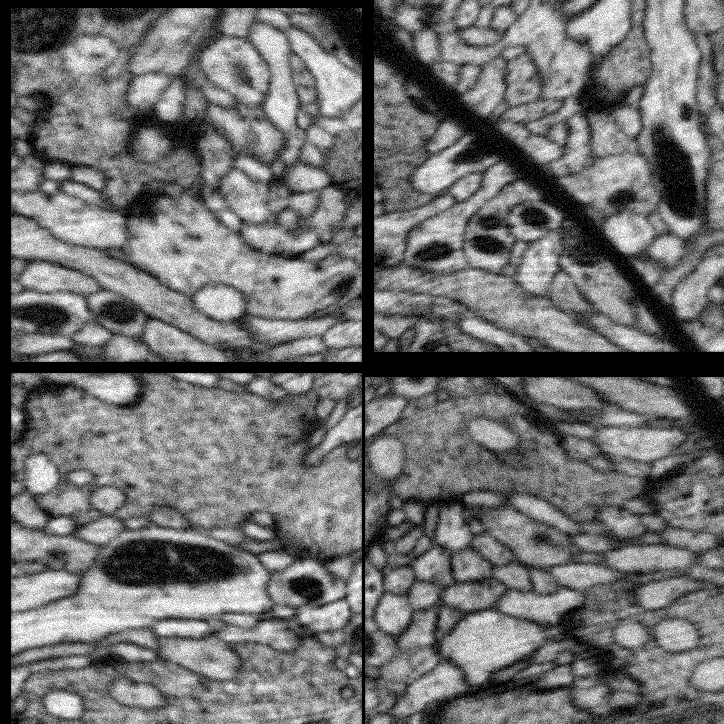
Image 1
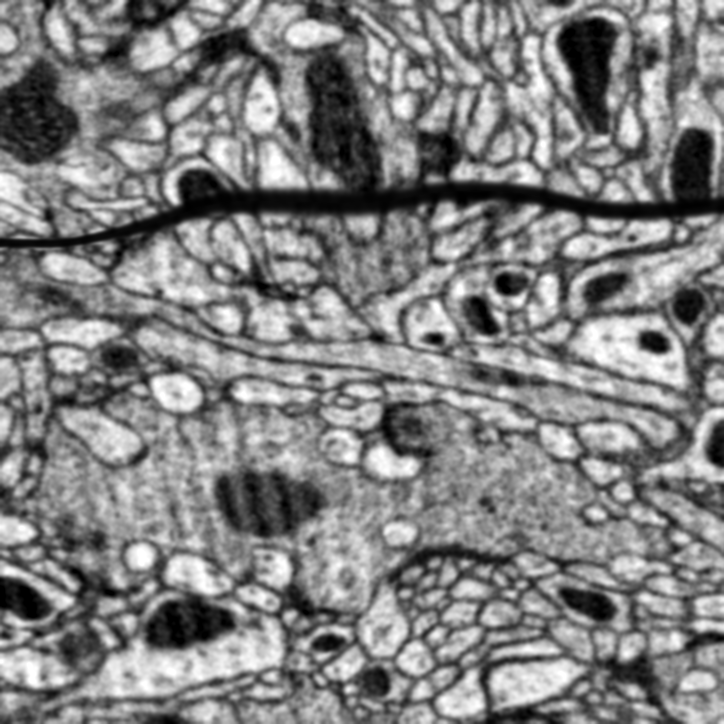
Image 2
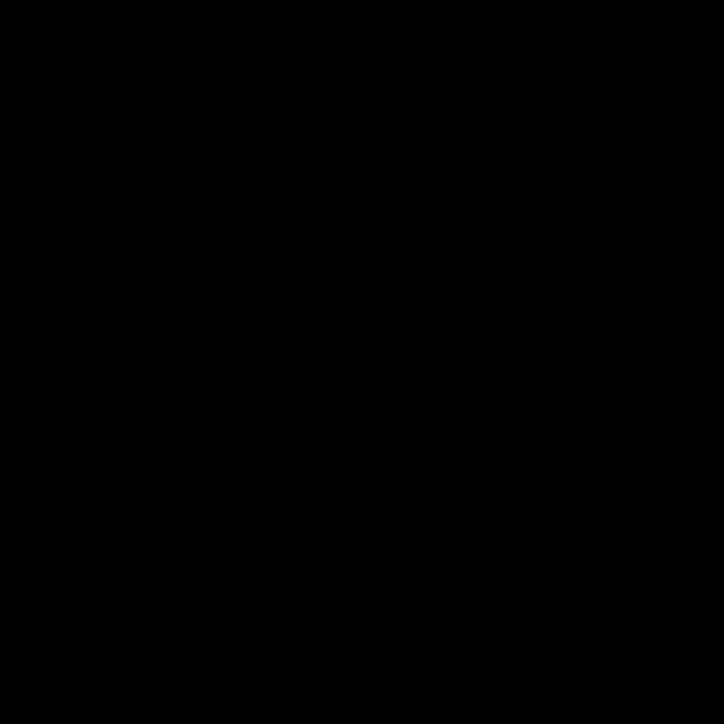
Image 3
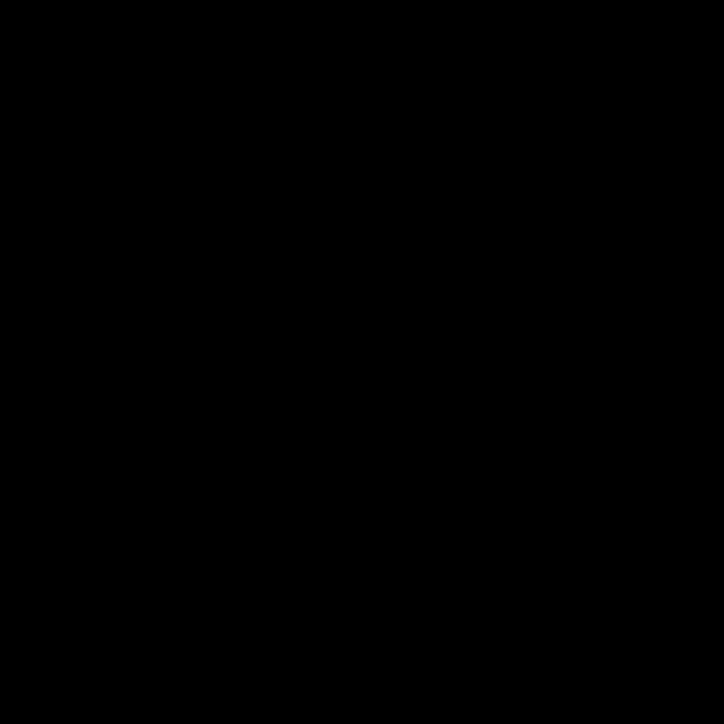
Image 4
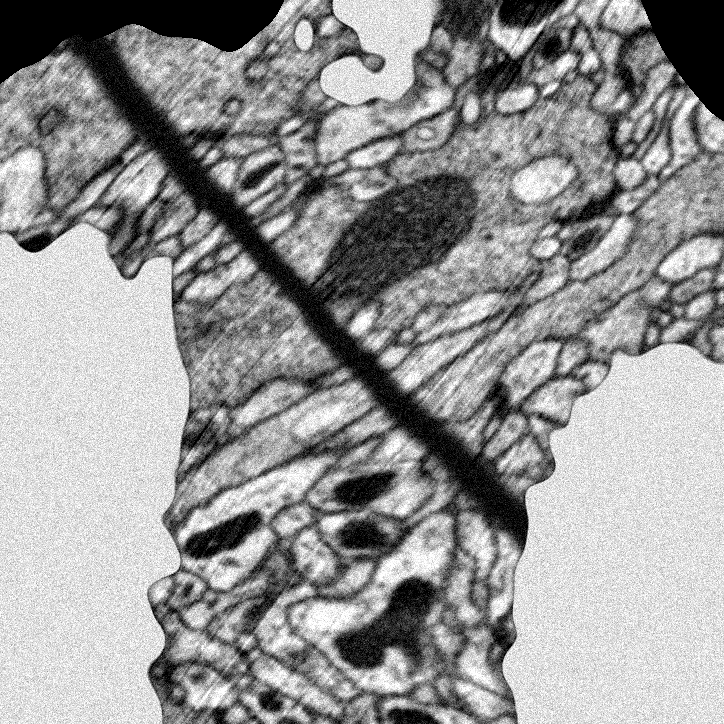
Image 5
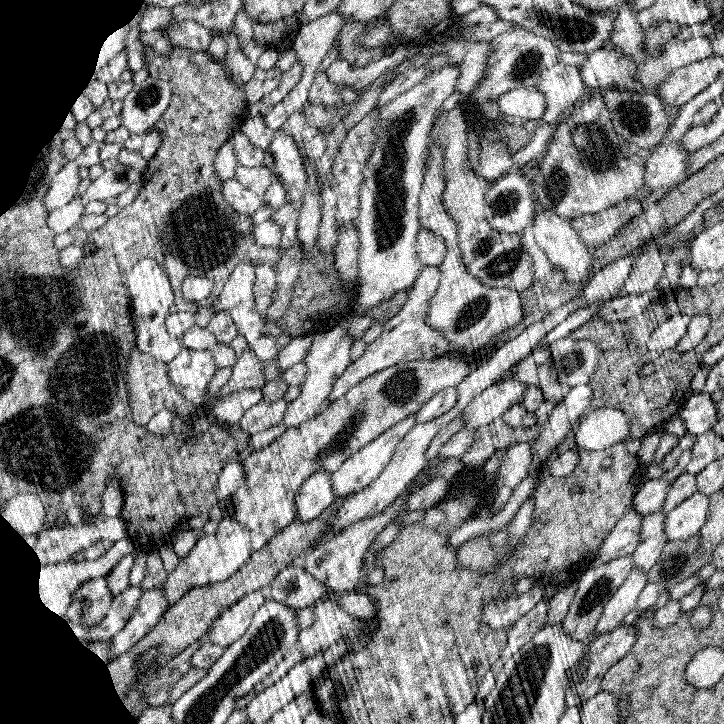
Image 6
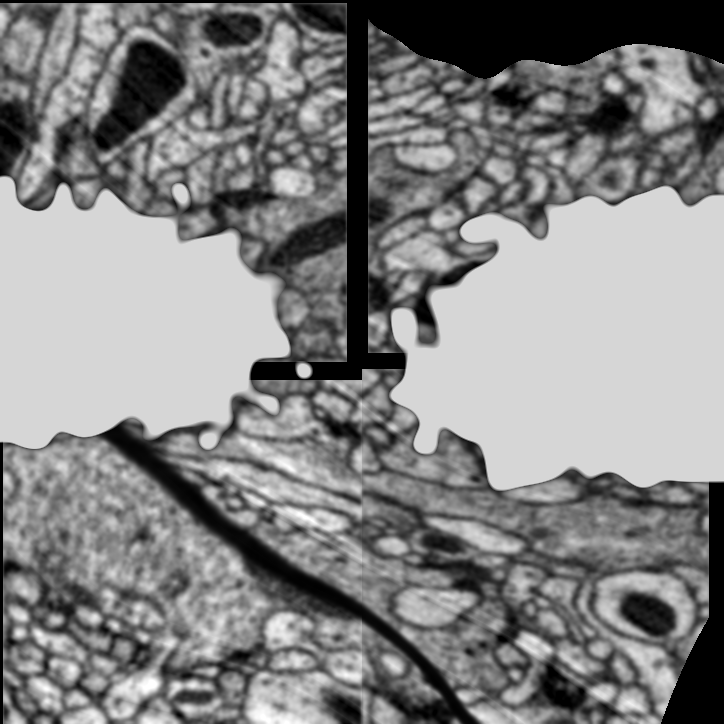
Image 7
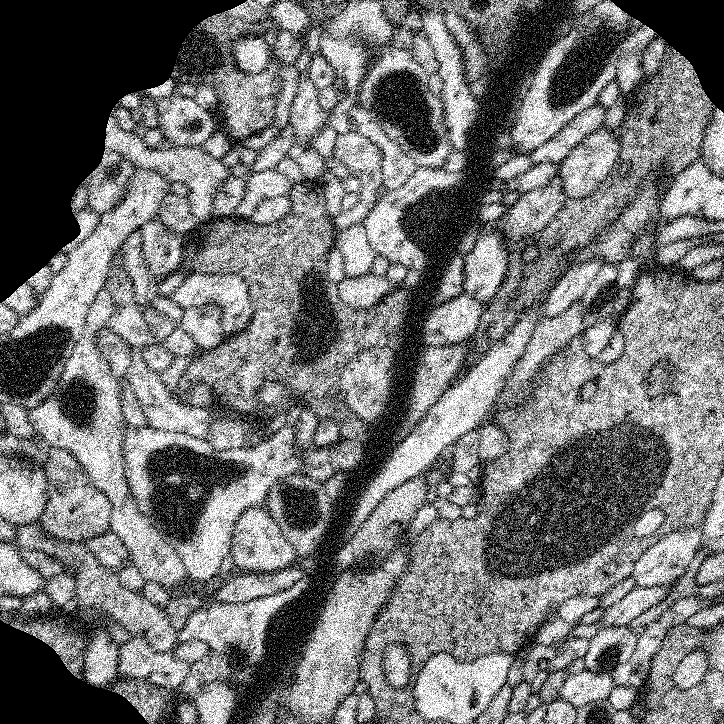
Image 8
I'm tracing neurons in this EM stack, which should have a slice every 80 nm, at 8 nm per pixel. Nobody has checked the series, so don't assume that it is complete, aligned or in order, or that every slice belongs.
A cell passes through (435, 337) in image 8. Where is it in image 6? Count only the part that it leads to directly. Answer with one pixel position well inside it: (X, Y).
(317, 493)

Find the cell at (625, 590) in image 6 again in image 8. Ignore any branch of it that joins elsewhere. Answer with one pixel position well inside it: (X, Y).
(578, 690)

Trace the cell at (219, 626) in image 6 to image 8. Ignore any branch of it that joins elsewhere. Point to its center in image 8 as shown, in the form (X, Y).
(574, 280)

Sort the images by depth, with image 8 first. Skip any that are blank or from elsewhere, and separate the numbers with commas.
8, 5, 7, 2, 1, 6

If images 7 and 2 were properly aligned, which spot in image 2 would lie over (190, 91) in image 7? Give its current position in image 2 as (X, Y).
(543, 48)

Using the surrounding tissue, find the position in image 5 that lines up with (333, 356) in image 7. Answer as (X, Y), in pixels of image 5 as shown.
(524, 468)

